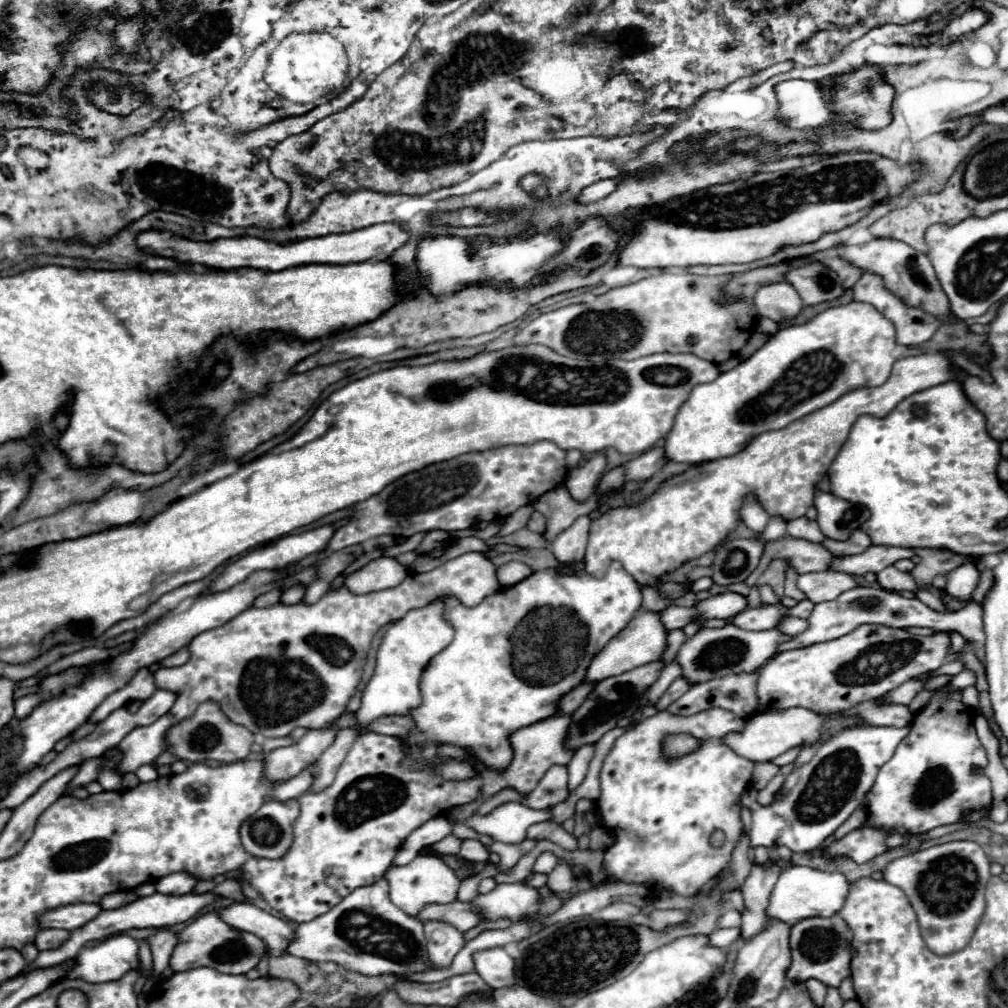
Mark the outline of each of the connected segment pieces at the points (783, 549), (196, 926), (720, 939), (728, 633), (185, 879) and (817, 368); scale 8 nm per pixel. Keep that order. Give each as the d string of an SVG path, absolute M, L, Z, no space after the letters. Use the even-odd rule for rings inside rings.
M785 535L779 541L769 541L765 545L765 551L761 555L761 561L759 561L757 569L749 575L749 579L745 583L749 587L755 585L759 575L769 567L769 563L773 559L783 559L797 573L811 573L811 571L825 571L831 563L833 555L817 543Z
M205 913L205 915L197 917L179 933L179 937L181 937L181 941L175 947L175 951L171 955L171 963L169 963L173 973L181 973L181 971L187 971L189 967L205 965L205 967L213 967L221 973L241 975L241 973L251 971L259 963L259 959L265 955L265 945L259 937L245 933L245 931L231 929L227 923L223 923L219 919L217 913Z
M731 927L731 929L717 929L715 933L711 933L711 943L725 949L729 947L731 943L735 943L737 939L741 937L741 929L737 927Z
M729 623L721 629L701 629L695 637L689 637L681 645L675 661L681 663L683 677L687 677L691 683L703 683L703 681L709 681L715 677L723 677L727 673L759 669L771 657L777 655L777 645L787 639L789 639L789 635L783 635L777 629L745 631L745 629L739 629Z
M171 873L167 877L161 877L157 883L155 883L155 889L159 893L167 893L167 895L185 895L185 893L191 893L193 887L197 885L197 877L191 877L191 873Z
M857 301L825 309L803 325L779 329L747 361L721 373L713 383L697 385L691 391L665 439L667 457L685 463L731 457L757 435L783 429L847 391L883 385L895 363L895 347L891 321L873 305Z

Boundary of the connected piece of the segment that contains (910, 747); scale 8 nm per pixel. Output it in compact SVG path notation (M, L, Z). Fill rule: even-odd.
M945 687L943 691L935 691L929 703L913 715L911 733L899 743L891 761L887 761L867 795L865 807L865 827L873 827L885 833L925 833L941 825L951 825L961 821L973 811L985 811L991 807L991 781L985 773L973 773L975 767L987 767L987 751L981 745L975 725L973 725L973 709L965 707L961 701L961 691Z

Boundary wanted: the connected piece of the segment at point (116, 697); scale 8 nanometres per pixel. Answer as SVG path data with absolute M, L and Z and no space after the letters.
M139 669L137 675L135 675L123 689L111 693L111 695L103 701L103 705L99 705L99 707L93 711L93 715L91 715L89 721L99 723L99 721L103 721L109 713L113 713L115 709L119 709L119 707L123 707L123 705L127 705L127 703L131 703L131 701L135 701L135 699L145 701L145 699L149 699L155 691L157 691L157 687L155 687L155 681L153 681L153 675L149 673L149 669Z

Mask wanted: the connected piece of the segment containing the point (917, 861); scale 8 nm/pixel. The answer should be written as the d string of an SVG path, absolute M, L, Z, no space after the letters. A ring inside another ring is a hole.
M951 841L899 857L883 869L883 881L903 889L911 907L919 915L921 935L927 947L937 955L963 949L983 915L985 885L991 877L989 859L981 845L973 841Z

